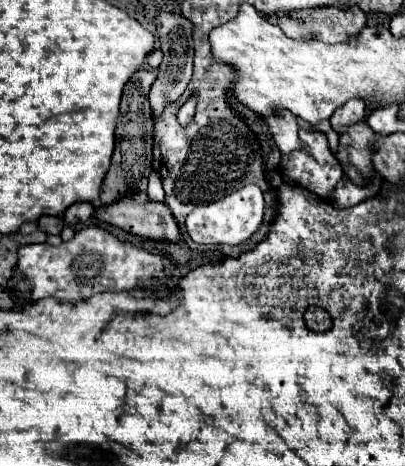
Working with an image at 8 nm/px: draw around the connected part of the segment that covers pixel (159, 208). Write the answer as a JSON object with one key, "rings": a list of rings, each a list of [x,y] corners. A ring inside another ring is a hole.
{"rings":[[[144,193],[124,197],[118,203],[96,211],[100,221],[106,221],[126,233],[152,241],[180,241],[178,225],[166,203],[152,203]]]}

